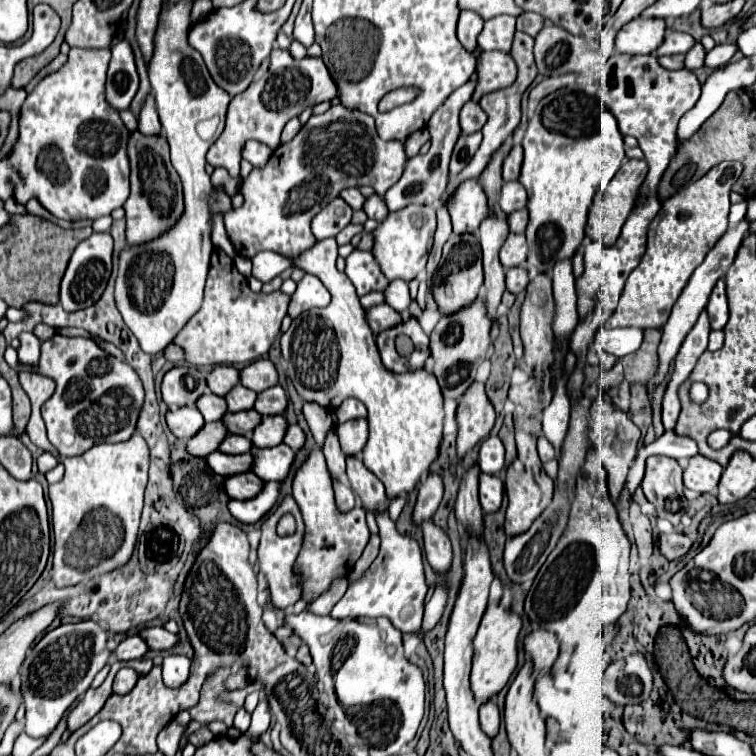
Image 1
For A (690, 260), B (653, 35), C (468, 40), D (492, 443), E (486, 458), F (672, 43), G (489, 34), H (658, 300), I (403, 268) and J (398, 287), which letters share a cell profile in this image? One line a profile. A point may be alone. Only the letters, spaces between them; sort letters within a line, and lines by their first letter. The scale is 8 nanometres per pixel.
A H
B
C
D E
F
G
I
J

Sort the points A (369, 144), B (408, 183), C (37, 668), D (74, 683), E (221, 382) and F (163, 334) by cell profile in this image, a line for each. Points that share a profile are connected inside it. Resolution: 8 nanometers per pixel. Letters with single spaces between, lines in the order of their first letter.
A
B
C D
E
F

